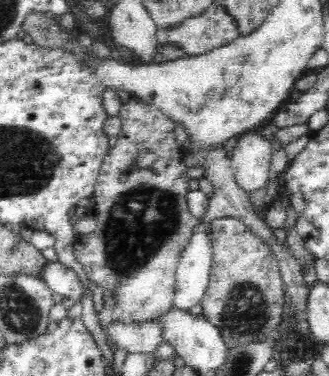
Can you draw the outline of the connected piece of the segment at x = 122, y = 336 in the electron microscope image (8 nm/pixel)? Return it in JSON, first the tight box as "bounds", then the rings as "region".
{"bounds":[103,319,163,360],"region":[[[115,319],[104,328],[103,333],[106,339],[114,342],[119,350],[142,353],[149,360],[153,359],[153,351],[163,343],[159,324],[153,319],[130,324]]]}

